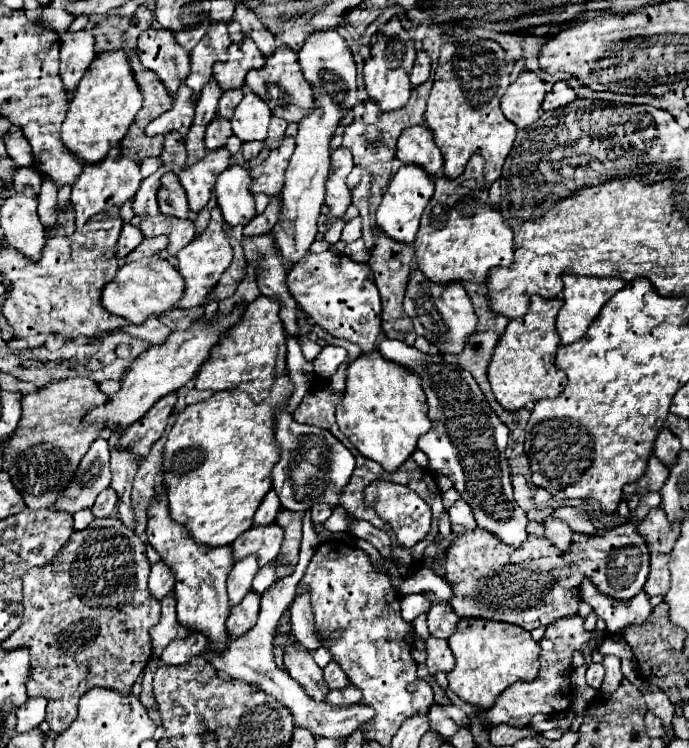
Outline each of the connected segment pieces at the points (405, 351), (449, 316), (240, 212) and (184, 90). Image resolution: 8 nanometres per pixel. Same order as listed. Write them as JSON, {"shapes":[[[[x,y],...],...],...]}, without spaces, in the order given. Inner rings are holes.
{"shapes":[[[[380,340],[378,352],[422,380],[422,390],[426,392],[426,402],[430,406],[428,416],[432,420],[432,428],[420,436],[418,448],[430,458],[430,470],[438,468],[440,474],[452,480],[458,494],[470,504],[478,528],[488,530],[512,548],[522,548],[528,538],[528,518],[512,498],[510,470],[504,454],[508,428],[498,420],[472,374],[446,362],[442,354],[424,354],[400,340]]],[[[418,266],[412,268],[410,280],[406,286],[406,298],[404,298],[404,312],[412,318],[414,330],[418,336],[424,336],[428,342],[432,342],[440,352],[458,354],[466,342],[466,338],[476,328],[476,314],[472,310],[472,304],[464,292],[464,286],[460,282],[448,282],[448,284],[436,284],[428,280]]],[[[232,164],[230,168],[226,168],[216,180],[216,200],[224,214],[224,220],[230,226],[246,226],[252,216],[256,216],[250,184],[250,170],[240,164]]],[[[182,82],[178,88],[178,94],[174,96],[172,108],[162,116],[158,116],[156,120],[152,120],[144,132],[148,136],[154,136],[154,134],[168,134],[168,130],[178,130],[182,136],[186,136],[192,124],[192,118],[194,118],[192,90]]]]}

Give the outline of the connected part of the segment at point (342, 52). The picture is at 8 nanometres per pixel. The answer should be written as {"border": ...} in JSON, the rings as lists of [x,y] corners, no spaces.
{"border":[[[318,30],[312,32],[304,46],[298,50],[298,64],[304,72],[306,82],[314,92],[314,110],[304,116],[298,124],[296,150],[290,158],[286,170],[282,198],[280,222],[274,226],[274,240],[278,250],[286,260],[296,264],[308,254],[310,244],[316,238],[316,226],[320,208],[326,196],[326,180],[330,174],[330,140],[340,126],[340,120],[356,106],[358,86],[356,86],[356,64],[350,46],[336,30]]]}

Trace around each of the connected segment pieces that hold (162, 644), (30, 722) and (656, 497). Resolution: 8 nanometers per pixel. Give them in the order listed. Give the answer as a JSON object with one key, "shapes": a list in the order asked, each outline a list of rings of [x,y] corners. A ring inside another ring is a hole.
{"shapes":[[[[168,594],[164,600],[160,600],[162,604],[162,616],[160,622],[150,630],[150,638],[152,638],[152,654],[160,656],[162,650],[172,642],[172,640],[180,640],[186,638],[190,632],[188,628],[180,626],[180,622],[176,620],[176,602],[172,600],[172,594]]],[[[30,698],[24,702],[24,706],[20,706],[16,710],[18,716],[18,724],[16,724],[16,732],[28,732],[36,726],[40,726],[40,722],[46,716],[46,700],[44,698]]],[[[646,492],[646,494],[642,494],[642,496],[640,496],[640,504],[638,504],[638,508],[634,510],[634,516],[636,516],[638,520],[642,520],[642,518],[648,514],[648,510],[658,508],[660,502],[662,502],[662,496],[660,496],[658,492]]]]}

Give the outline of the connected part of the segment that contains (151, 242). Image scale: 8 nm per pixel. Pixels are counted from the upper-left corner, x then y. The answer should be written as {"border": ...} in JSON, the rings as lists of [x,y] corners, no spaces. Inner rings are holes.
{"border":[[[152,236],[152,238],[144,238],[140,242],[140,246],[136,250],[132,250],[128,254],[128,260],[140,260],[140,258],[146,258],[146,256],[154,256],[158,254],[160,250],[164,250],[168,246],[168,236]]]}

